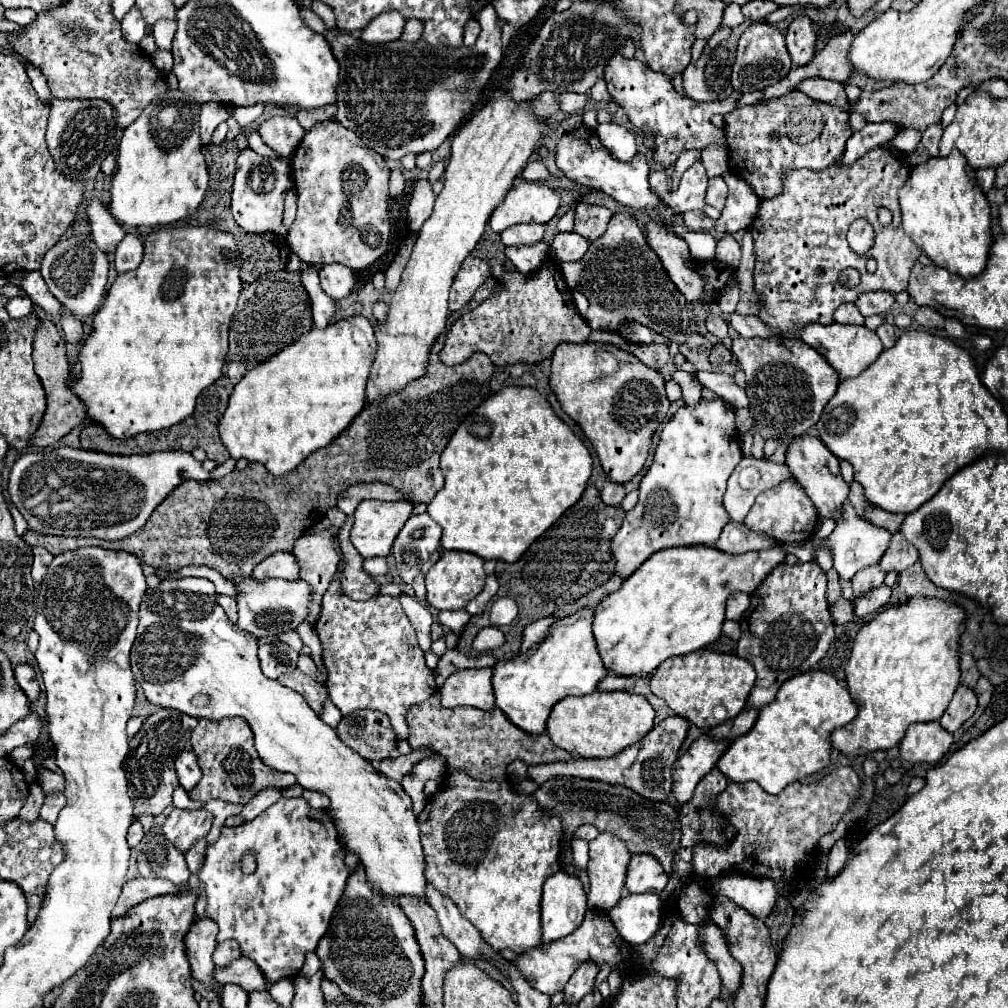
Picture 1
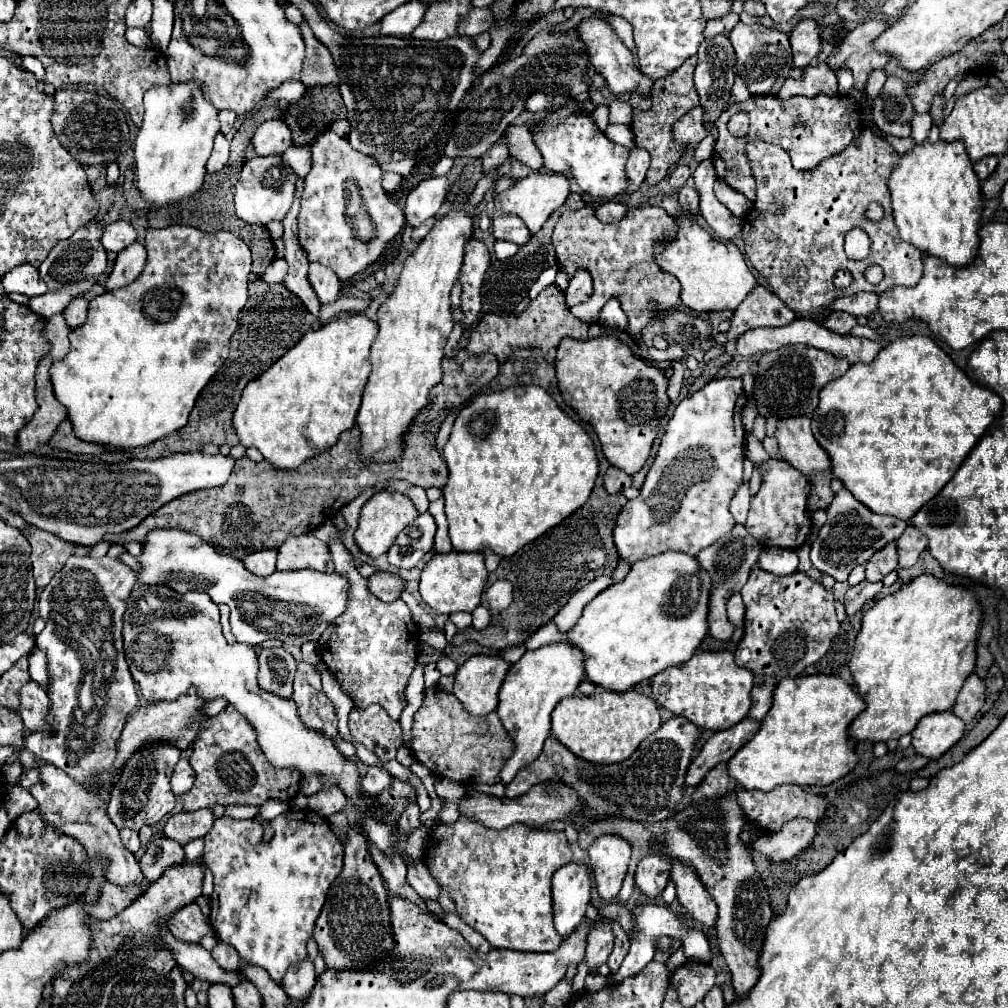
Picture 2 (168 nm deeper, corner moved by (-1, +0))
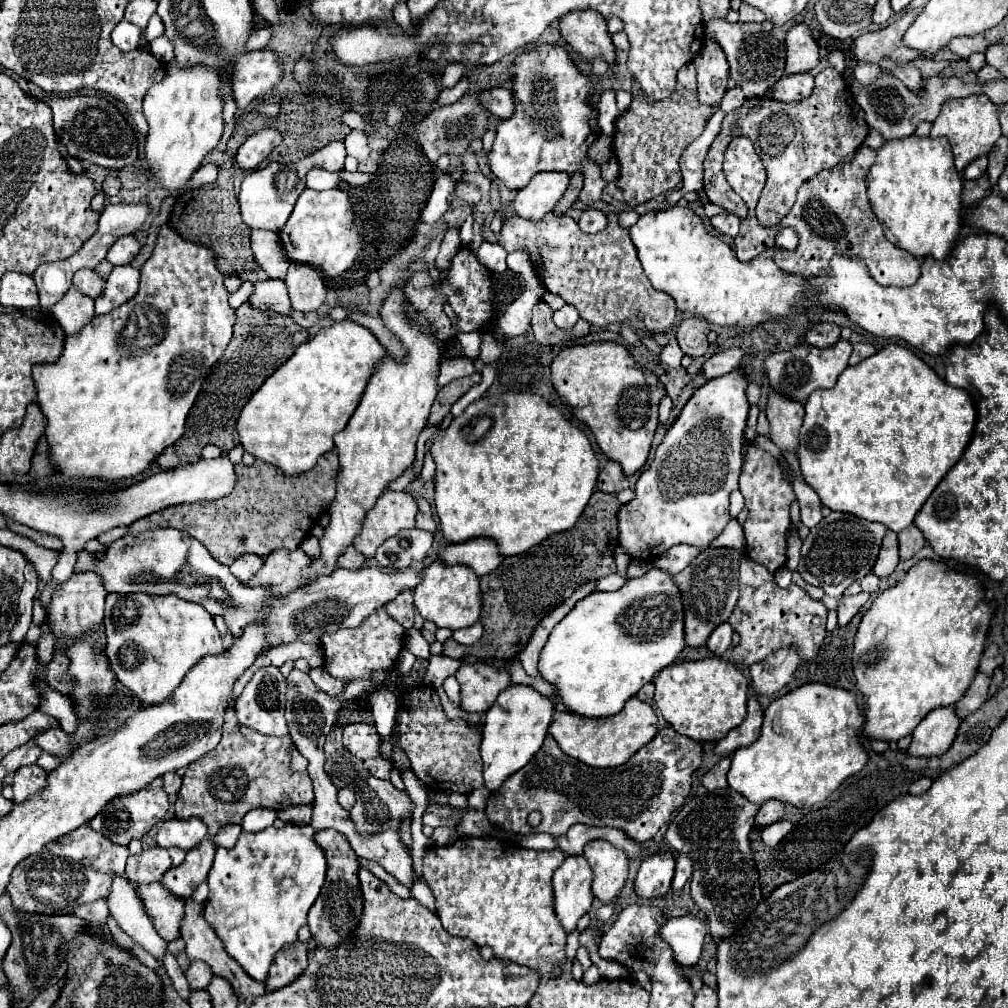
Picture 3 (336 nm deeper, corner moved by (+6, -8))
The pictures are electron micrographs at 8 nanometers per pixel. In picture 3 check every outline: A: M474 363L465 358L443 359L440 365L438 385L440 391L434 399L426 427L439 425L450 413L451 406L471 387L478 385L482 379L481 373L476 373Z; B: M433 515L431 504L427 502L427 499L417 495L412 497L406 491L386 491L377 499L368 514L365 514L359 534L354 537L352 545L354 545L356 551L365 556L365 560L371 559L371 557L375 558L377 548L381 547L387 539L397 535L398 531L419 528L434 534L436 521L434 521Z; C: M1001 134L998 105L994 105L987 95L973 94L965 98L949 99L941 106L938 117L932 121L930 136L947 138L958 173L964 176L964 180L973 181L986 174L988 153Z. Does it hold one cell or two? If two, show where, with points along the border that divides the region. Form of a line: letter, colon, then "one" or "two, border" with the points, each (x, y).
A: two, border (474, 372), (454, 378), (440, 387)
B: two, border (413, 497), (417, 505), (416, 527)
C: two, border (987, 156), (981, 155), (975, 158), (962, 173)

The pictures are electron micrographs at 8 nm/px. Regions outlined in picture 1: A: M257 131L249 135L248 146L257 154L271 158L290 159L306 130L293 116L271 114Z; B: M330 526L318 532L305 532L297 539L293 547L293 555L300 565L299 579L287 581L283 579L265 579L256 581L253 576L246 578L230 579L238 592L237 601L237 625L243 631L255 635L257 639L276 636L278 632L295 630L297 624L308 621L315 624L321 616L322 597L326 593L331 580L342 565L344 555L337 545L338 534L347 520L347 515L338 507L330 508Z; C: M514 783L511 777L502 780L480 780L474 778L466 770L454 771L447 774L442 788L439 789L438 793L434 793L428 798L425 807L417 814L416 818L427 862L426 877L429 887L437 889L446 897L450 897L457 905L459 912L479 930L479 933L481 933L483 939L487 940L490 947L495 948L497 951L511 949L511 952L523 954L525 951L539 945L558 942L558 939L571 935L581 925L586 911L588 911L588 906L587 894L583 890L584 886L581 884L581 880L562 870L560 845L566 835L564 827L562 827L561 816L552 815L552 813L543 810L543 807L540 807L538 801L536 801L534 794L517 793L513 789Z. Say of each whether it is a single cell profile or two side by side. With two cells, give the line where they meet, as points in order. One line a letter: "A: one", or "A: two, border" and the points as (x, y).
A: two, border (258, 130), (262, 140), (278, 157)
B: two, border (299, 579), (301, 578), (311, 590), (305, 619)
C: two, border (561, 870), (559, 869), (551, 874), (542, 884), (539, 903), (542, 943)

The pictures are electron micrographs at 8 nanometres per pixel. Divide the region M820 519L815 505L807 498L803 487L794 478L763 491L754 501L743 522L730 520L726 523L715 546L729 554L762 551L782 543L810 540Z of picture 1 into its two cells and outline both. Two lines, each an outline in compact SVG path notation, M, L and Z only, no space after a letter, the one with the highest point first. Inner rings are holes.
M794 478L763 491L754 501L743 524L753 531L765 533L780 544L810 540L820 519L815 505L807 498L803 487Z
M730 520L721 530L721 535L714 547L725 553L742 554L775 546L780 546L776 539L772 539L765 533L750 530L743 522Z

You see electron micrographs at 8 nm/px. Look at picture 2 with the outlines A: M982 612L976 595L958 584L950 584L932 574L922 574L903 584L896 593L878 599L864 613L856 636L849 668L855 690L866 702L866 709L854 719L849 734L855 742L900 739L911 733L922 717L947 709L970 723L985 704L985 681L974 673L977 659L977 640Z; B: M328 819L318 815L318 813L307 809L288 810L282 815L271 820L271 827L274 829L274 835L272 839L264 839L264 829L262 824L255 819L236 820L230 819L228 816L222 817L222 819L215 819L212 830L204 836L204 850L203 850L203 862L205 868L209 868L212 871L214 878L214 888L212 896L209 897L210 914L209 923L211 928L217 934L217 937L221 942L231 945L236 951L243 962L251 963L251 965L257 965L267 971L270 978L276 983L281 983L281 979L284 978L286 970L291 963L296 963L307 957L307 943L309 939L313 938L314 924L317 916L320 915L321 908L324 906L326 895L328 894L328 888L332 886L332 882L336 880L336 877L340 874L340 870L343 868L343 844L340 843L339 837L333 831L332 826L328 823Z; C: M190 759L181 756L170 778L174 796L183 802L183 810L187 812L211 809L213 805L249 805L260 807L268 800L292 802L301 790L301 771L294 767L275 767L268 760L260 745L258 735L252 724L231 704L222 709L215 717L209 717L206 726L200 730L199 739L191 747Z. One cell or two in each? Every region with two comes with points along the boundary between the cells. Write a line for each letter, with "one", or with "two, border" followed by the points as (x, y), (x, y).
A: two, border (973, 672), (963, 682), (952, 709)
B: one
C: two, border (189, 760), (189, 765), (194, 773), (193, 782), (179, 798)

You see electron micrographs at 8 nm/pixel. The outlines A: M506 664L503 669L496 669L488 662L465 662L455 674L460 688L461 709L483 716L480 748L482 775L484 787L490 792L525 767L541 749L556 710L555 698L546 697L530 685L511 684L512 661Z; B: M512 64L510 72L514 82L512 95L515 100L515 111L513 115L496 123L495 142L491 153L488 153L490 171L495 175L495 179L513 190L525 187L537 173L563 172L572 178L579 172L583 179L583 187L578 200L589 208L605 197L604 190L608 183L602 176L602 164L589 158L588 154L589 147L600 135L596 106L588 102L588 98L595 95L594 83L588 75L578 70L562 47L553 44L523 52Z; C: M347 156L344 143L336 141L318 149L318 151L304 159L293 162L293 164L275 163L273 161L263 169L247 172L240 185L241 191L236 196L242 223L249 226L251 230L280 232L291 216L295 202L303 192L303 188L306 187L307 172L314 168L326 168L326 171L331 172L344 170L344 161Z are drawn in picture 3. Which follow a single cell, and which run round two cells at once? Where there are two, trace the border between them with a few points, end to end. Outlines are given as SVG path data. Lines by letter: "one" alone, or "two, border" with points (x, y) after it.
A: two, border (511, 684), (494, 699), (494, 703), (483, 716)
B: one
C: one

